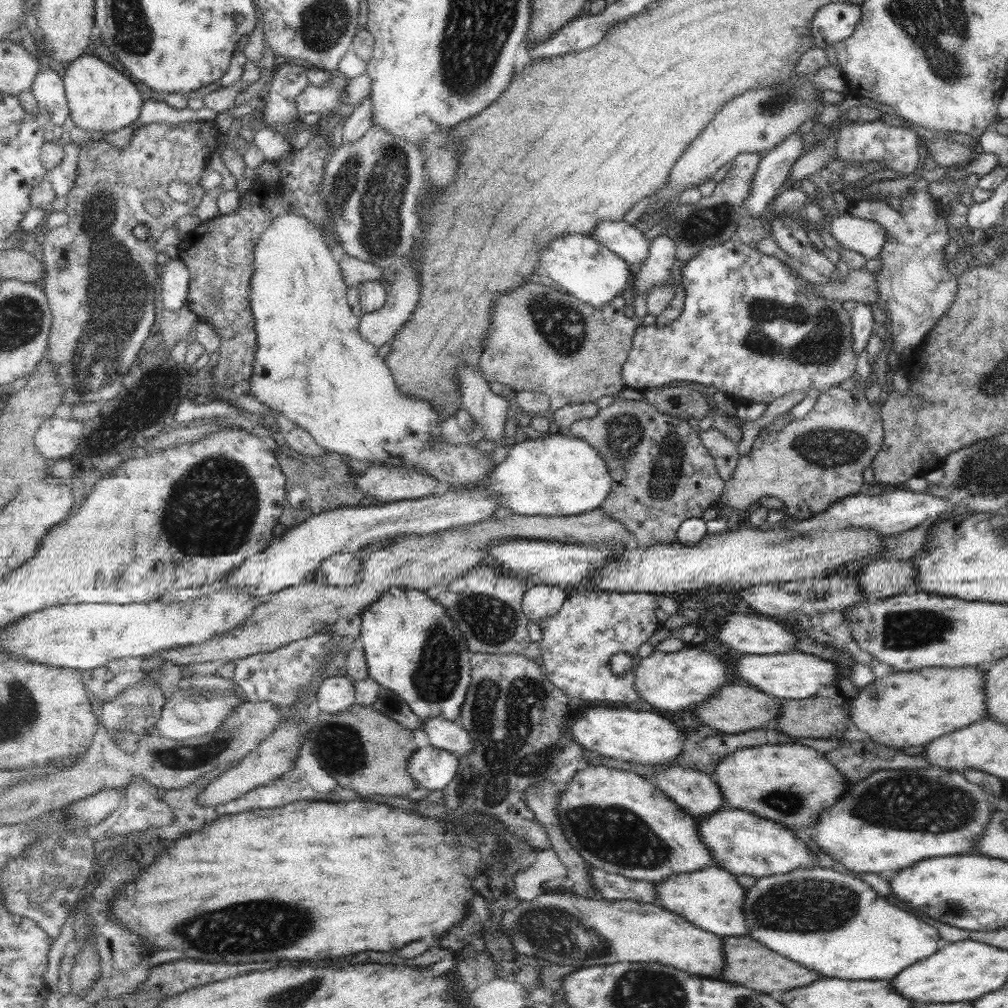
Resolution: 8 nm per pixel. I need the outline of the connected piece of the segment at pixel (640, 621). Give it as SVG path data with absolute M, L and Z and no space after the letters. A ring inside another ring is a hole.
M579 588L568 591L564 605L555 616L543 619L539 624L542 631L540 663L548 679L571 698L575 705L601 705L614 702L631 704L642 700L640 692L636 689L636 672L642 658L639 654L641 644L645 644L653 632L662 625L655 616L659 608L659 596L651 593L617 593ZM617 652L626 652L633 658L633 667L622 674L611 670L611 656Z

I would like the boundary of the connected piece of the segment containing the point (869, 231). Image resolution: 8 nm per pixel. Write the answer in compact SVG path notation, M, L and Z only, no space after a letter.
M847 214L831 217L827 228L841 247L862 254L867 261L877 258L886 241L885 229L880 224Z

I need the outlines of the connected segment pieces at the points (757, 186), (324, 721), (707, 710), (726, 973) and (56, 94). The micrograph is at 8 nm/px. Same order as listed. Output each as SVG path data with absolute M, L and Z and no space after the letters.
M797 131L788 134L781 142L773 145L758 162L758 168L750 186L748 198L744 201L743 213L759 217L781 188L790 166L800 155L801 137Z
M355 703L345 712L337 714L327 714L320 711L316 722L313 724L309 735L309 743L312 745L311 752L320 760L320 765L331 776L339 780L341 786L351 788L364 799L369 794L381 794L383 796L401 796L409 790L419 788L418 782L411 776L408 771L409 759L416 753L417 744L413 731L403 726L397 719L383 714L370 706L363 706Z
M733 683L731 685L721 685L721 690L717 689L706 701L696 706L696 716L701 718L705 726L711 730L735 734L735 732L745 732L751 728L765 728L770 722L775 720L780 711L781 698L763 694L755 688L749 686L739 686Z
M749 936L725 937L723 940L725 966L723 966L721 974L716 976L716 978L721 978L721 981L736 982L738 985L750 987L762 994L777 996L793 987L805 986L805 984L823 978L819 973L808 970L797 962L792 962L789 958L773 953L773 951L767 949L767 946L760 945L757 940L753 940Z
M52 67L40 72L32 91L48 118L48 127L62 127L70 115L70 104L66 95L62 71Z

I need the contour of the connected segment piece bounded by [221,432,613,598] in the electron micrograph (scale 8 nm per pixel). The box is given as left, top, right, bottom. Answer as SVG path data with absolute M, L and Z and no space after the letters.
M560 432L551 434L544 439L529 439L516 443L508 451L508 456L491 472L485 482L477 482L473 490L459 492L445 491L417 500L401 500L379 505L360 505L359 507L341 507L313 515L300 526L287 530L280 538L274 538L263 552L254 554L238 566L235 572L230 572L223 578L225 590L247 590L249 595L266 598L278 594L282 589L299 586L309 580L314 570L320 568L322 562L329 557L343 553L355 553L373 542L391 542L401 535L417 534L431 535L438 531L447 531L459 526L475 525L491 519L498 509L498 504L506 504L517 515L523 516L576 516L599 509L609 498L613 490L613 476L605 459L599 451L584 439Z

